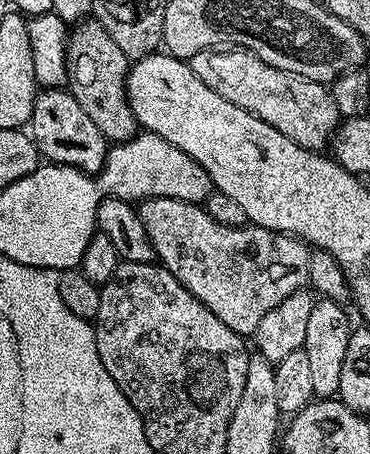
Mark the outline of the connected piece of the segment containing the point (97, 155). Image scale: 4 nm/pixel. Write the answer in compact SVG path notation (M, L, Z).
M43 88L36 93L29 133L40 155L56 166L72 166L95 176L107 161L109 143L106 136L97 124L93 124L93 120L89 120L89 115L82 110L81 104L77 104L77 100L73 100L70 90L66 88Z

